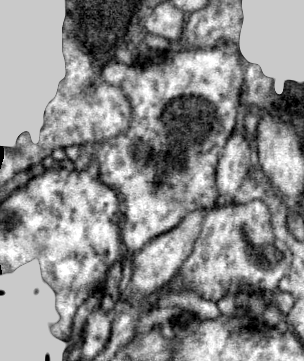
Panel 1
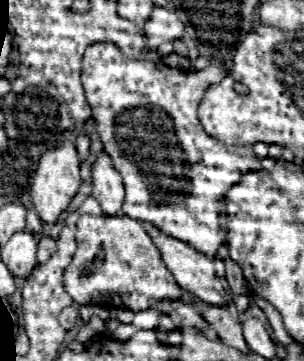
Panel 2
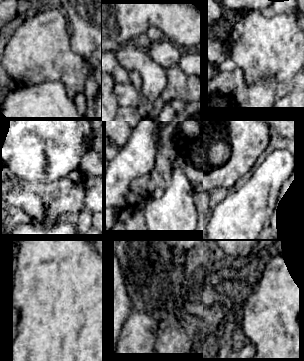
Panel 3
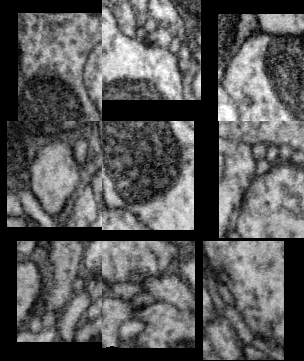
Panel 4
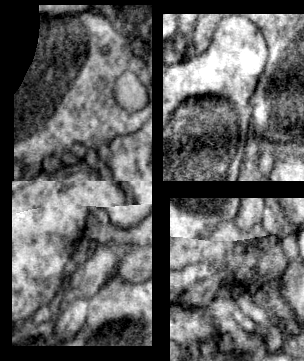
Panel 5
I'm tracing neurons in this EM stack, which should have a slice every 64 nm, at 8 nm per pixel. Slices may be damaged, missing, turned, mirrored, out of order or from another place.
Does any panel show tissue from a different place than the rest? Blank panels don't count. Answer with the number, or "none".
3

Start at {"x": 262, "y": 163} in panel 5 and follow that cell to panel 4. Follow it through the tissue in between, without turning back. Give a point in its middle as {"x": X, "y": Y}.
{"x": 81, "y": 150}

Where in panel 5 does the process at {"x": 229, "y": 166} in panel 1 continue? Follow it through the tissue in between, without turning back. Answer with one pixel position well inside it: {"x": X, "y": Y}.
{"x": 250, "y": 214}

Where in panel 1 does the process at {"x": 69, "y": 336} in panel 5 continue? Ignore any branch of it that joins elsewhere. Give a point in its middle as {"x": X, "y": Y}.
{"x": 96, "y": 334}

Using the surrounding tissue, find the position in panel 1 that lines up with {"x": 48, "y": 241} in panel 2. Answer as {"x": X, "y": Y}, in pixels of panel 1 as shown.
{"x": 295, "y": 222}

